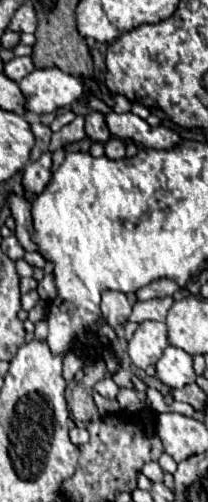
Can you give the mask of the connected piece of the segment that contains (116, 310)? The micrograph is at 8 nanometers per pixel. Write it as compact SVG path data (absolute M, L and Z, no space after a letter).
M107 290L107 292L103 292L101 312L103 312L103 318L105 318L105 322L109 326L119 328L129 320L131 304L129 304L129 300L127 300L127 296L123 292Z

